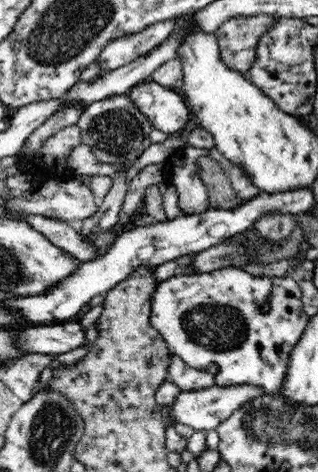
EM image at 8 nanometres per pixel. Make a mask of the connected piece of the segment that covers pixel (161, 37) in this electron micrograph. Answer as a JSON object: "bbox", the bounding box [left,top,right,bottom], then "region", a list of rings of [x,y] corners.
{"bbox":[96,18,176,72],"region":[[[176,18],[154,22],[146,29],[120,39],[108,41],[96,63],[100,63],[102,72],[118,69],[144,55],[148,55],[157,45],[164,43],[176,30]]]}

